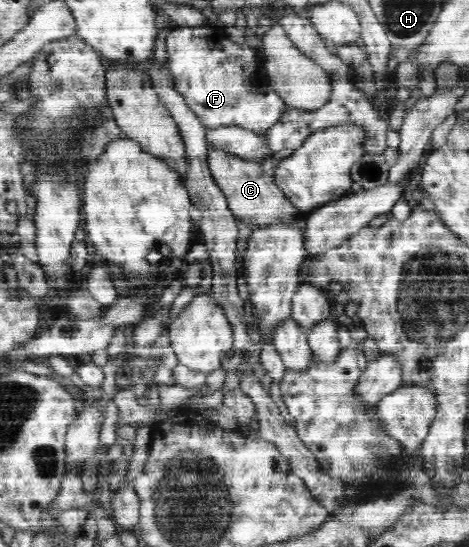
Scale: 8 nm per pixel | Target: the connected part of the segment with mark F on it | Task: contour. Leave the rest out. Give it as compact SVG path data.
M207 23L203 26L177 26L165 38L172 85L191 112L204 127L215 128L223 124L235 124L247 128L258 135L264 135L274 124L277 124L288 105L283 98L273 90L270 85L269 75L265 71L263 56L253 50L247 42L237 44L223 35L223 27Z

